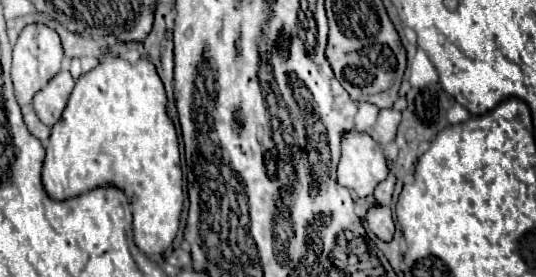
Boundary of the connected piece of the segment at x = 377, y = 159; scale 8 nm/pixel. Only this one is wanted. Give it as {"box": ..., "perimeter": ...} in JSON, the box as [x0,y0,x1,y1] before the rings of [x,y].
{"box":[337,131,387,197],"perimeter":[[[345,131],[341,143],[341,159],[337,165],[337,179],[359,197],[373,195],[379,181],[387,177],[387,161],[383,149],[367,133]]]}

